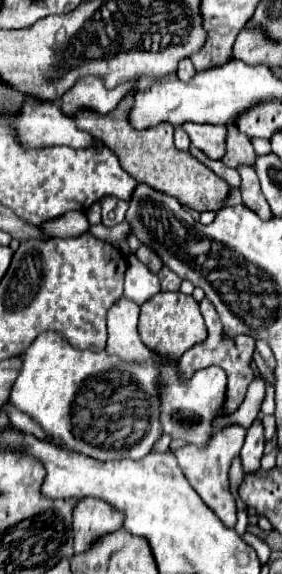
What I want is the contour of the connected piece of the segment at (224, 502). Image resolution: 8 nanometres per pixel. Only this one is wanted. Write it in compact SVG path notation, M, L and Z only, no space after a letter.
M228 424L222 430L218 430L214 434L214 440L210 440L210 448L194 448L194 446L182 446L178 450L174 450L172 454L178 460L178 466L182 468L182 472L186 474L186 478L190 480L192 488L198 492L198 496L202 496L202 500L206 502L206 506L210 506L214 510L214 514L228 526L234 528L237 522L236 498L230 490L230 478L228 478L228 470L230 470L230 462L232 458L239 455L244 443L246 430L240 424Z

